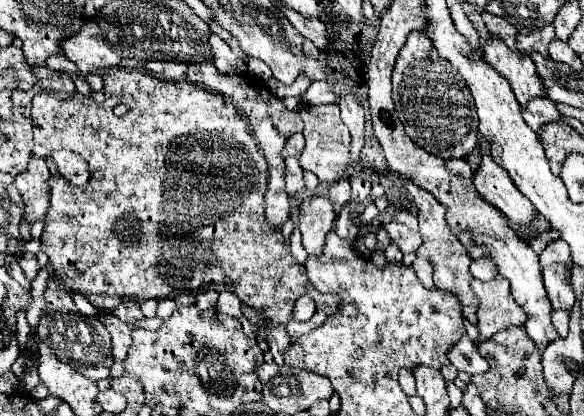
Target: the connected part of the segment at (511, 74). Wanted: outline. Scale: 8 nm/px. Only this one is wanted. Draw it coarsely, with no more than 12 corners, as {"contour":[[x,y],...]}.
{"contour":[[489,33],[485,61],[509,81],[521,107],[543,97],[533,61]]}

